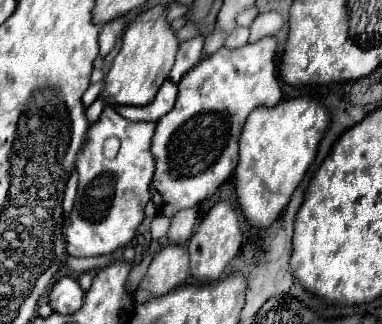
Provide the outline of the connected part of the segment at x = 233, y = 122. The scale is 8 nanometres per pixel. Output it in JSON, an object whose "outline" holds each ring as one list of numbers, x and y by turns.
{"outline":[[265,36,241,48,221,48,201,60,179,82,173,110,159,118,153,136,155,176,151,180,151,200,163,216,193,208,213,196,233,174,239,160,239,134,245,118,257,106,275,106,281,88,275,74,275,38]]}

